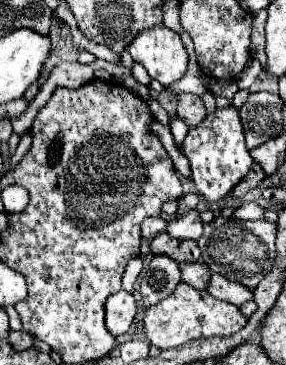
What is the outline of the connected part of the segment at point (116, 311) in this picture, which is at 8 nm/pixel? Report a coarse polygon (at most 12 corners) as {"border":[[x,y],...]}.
{"border":[[119,291],[105,301],[105,327],[113,337],[127,333],[135,299]]}

